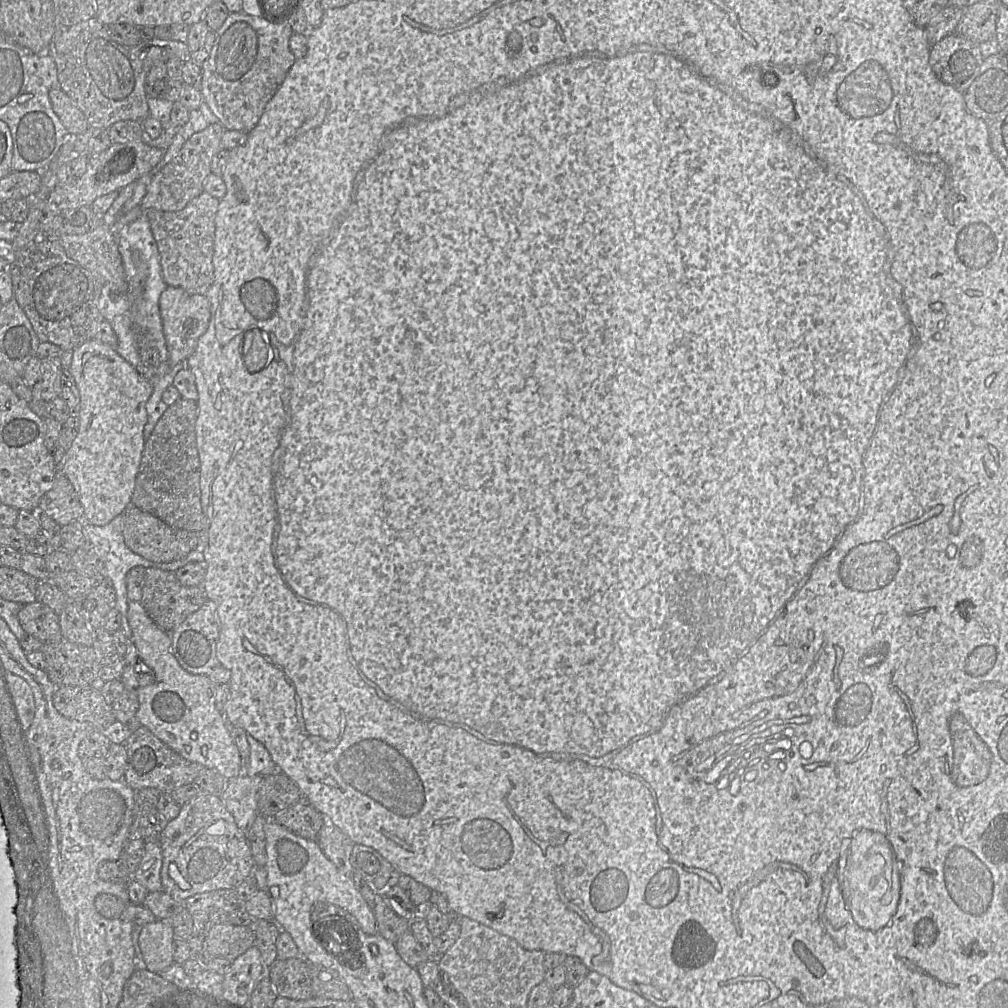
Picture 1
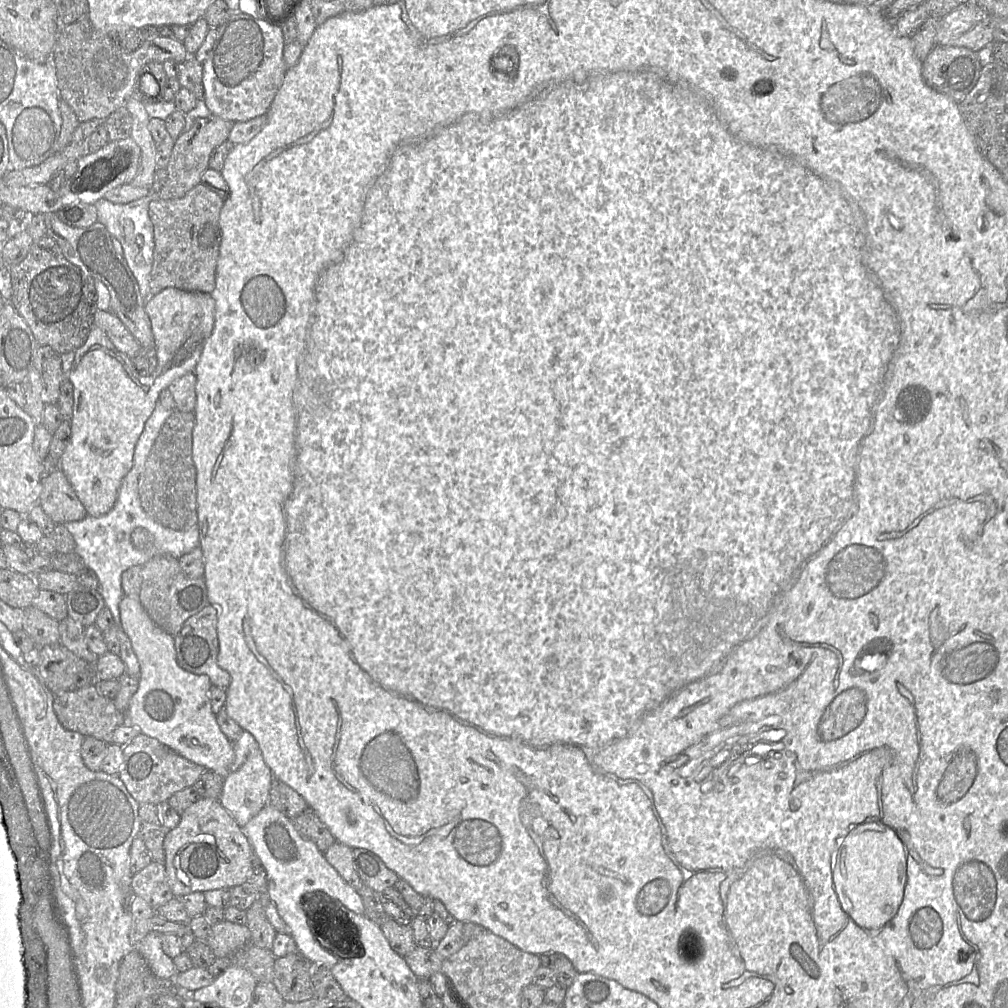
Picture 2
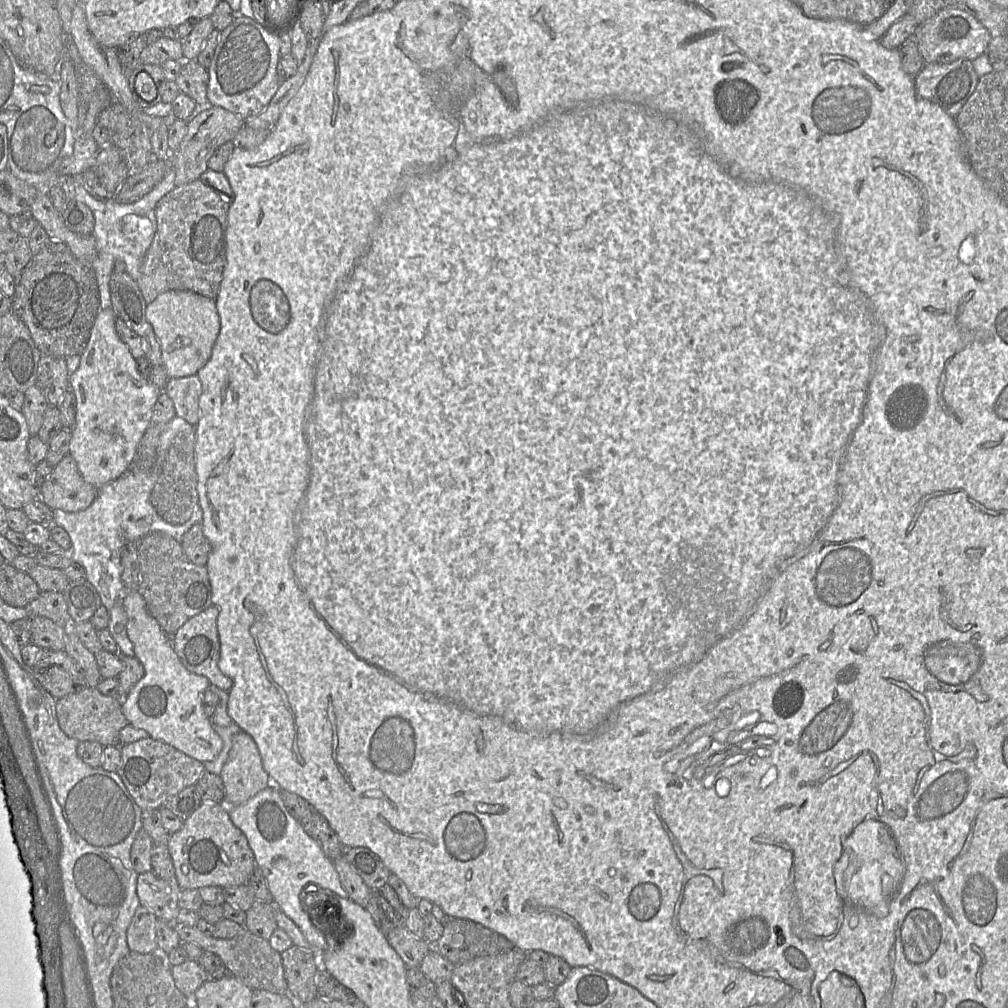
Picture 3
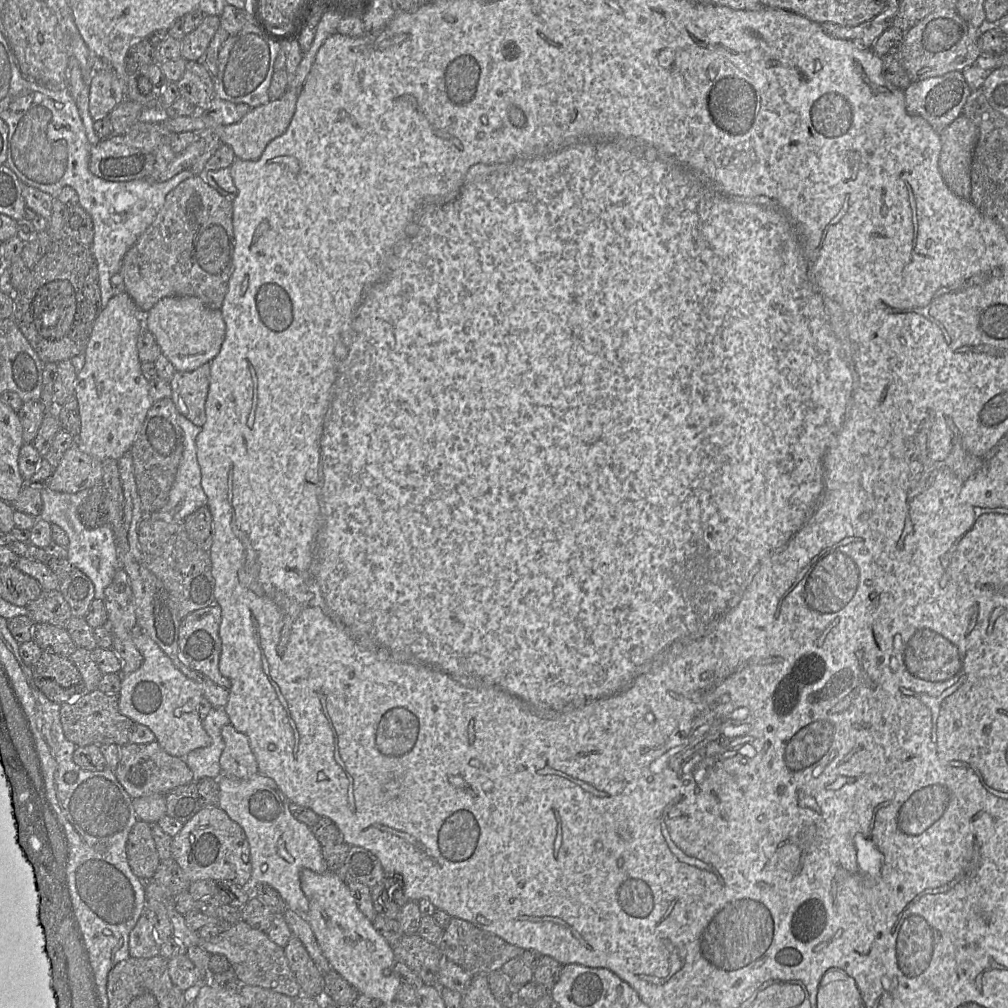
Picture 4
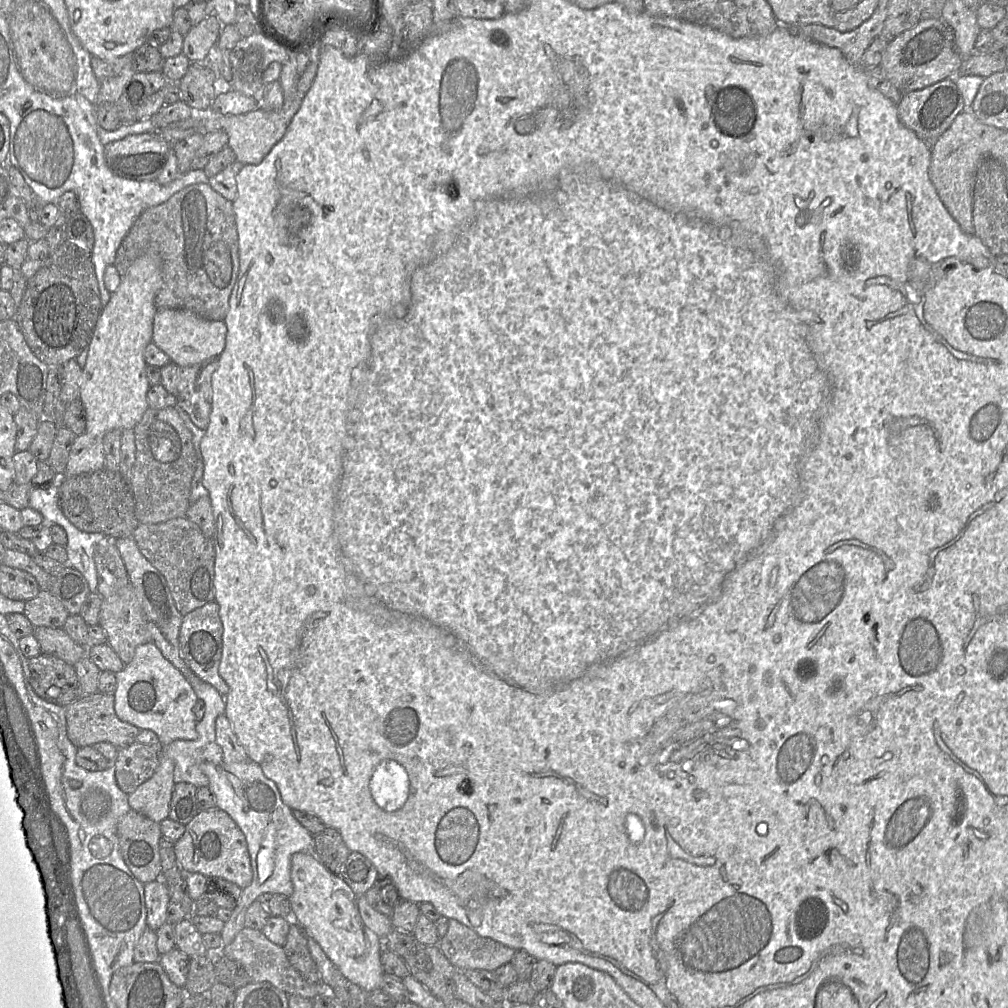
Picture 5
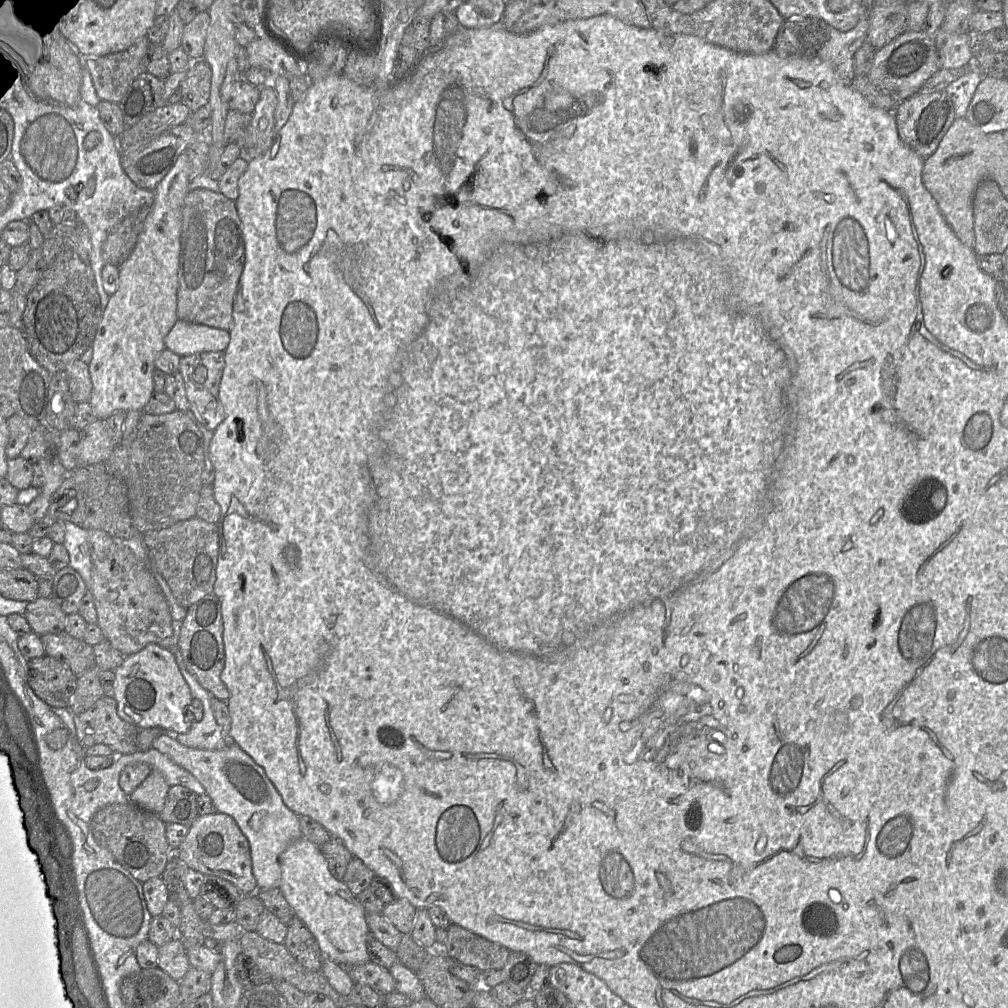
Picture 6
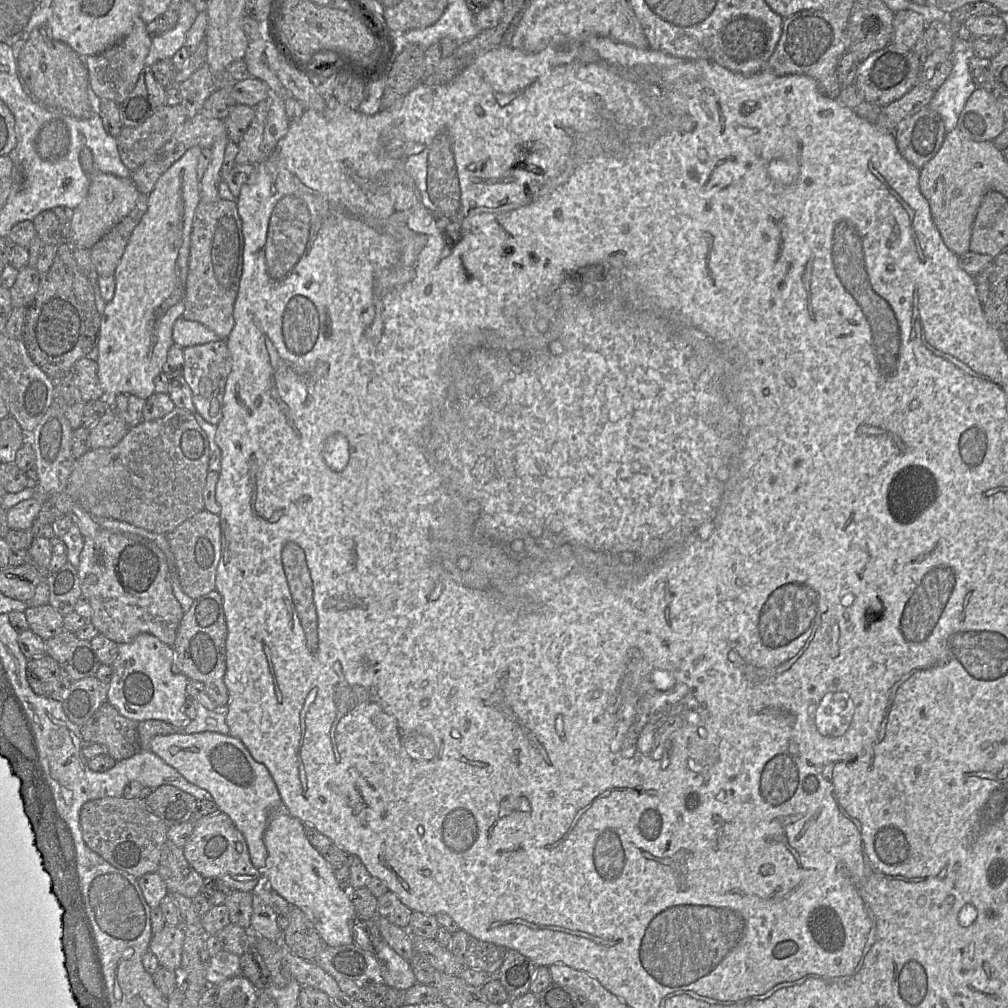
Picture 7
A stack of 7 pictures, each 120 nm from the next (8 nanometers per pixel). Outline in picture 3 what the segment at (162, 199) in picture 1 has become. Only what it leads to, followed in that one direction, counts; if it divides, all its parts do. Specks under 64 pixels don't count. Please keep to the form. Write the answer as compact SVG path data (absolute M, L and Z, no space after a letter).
M221 107L201 108L202 112L186 121L187 133L179 148L171 152L170 158L172 158L172 169L175 171L176 187L198 180L208 169L208 160L214 152L226 142L233 141L237 132L244 126L244 120L241 117Z

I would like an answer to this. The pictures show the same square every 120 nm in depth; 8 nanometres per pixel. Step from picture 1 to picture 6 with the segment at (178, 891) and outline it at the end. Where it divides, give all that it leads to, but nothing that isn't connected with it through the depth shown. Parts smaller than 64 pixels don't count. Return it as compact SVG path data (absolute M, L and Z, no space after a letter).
M216 812L199 815L190 825L186 838L175 852L188 867L206 876L215 876L233 883L243 895L253 895L258 890L252 872L248 839L228 814Z

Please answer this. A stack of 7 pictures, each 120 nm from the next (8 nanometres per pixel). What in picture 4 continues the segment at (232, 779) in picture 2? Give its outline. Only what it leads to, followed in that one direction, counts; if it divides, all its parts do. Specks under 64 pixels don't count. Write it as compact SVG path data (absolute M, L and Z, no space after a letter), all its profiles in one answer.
M230 723L222 728L225 748L220 757L222 775L247 780L259 774L256 757L248 737Z

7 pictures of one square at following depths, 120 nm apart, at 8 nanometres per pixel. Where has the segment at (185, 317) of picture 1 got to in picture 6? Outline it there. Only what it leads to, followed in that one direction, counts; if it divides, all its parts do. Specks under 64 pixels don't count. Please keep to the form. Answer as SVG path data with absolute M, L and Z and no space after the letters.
M180 319L164 339L166 348L181 357L201 352L224 352L229 341L230 332L228 330Z

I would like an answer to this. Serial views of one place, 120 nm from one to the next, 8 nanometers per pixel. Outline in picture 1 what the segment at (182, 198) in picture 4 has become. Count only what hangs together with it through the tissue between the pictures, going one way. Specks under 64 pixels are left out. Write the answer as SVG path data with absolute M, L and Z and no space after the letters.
M203 191L192 199L182 210L176 212L148 209L145 215L149 220L153 237L157 243L162 277L168 286L180 287L190 294L205 295L213 282L213 251L215 234L215 216L220 199Z

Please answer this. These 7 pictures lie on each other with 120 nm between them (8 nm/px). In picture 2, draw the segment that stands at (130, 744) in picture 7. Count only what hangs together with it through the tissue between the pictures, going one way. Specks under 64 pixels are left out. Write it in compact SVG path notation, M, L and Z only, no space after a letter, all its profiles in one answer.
M97 684L55 695L54 711L66 729L79 732L85 737L95 737L108 744L112 743L113 732L127 722L126 714L116 708L114 699L109 699L98 691Z

